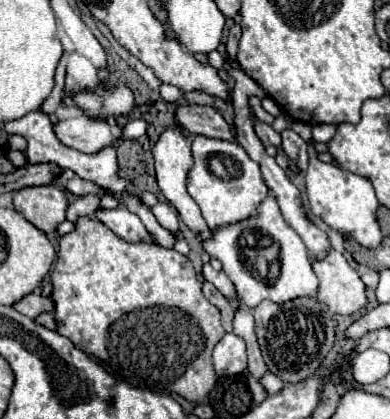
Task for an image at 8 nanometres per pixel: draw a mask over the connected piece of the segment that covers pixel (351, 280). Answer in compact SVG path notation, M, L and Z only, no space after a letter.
M331 250L325 260L313 262L313 270L319 278L317 300L321 300L331 314L349 316L367 306L365 284L341 252Z

